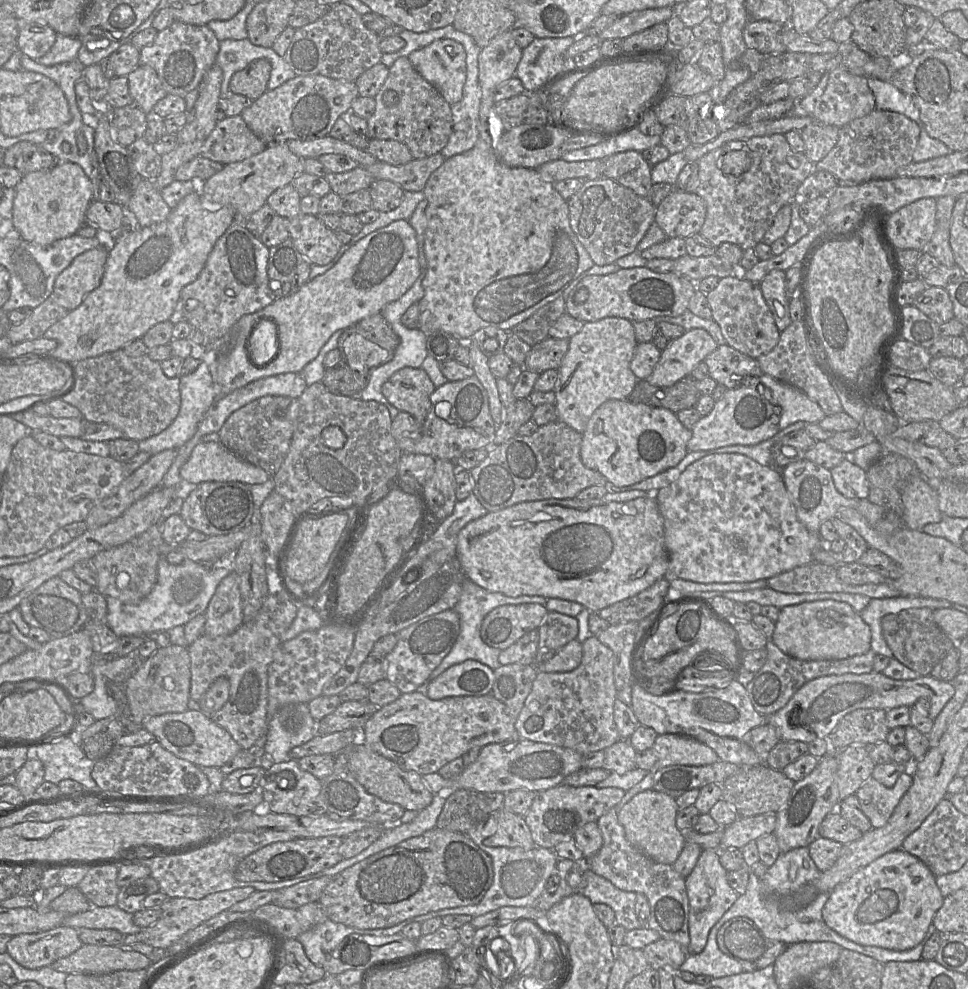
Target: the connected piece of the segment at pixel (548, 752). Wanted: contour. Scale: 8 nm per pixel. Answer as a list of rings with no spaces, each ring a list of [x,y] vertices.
[[[517,735],[504,742],[482,747],[477,760],[464,768],[456,779],[445,779],[438,772],[422,775],[422,779],[433,794],[446,794],[446,798],[458,789],[472,789],[484,794],[507,793],[520,788],[539,792],[561,784],[566,776],[580,770],[582,758],[572,749],[534,742]]]

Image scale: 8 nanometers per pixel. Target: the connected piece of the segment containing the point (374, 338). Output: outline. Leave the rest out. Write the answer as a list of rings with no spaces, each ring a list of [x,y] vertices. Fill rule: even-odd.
[[[381,312],[368,316],[352,326],[343,329],[338,340],[338,349],[341,352],[344,340],[351,334],[361,335],[387,350],[390,358],[393,358],[394,352],[400,343],[400,338],[392,330]]]

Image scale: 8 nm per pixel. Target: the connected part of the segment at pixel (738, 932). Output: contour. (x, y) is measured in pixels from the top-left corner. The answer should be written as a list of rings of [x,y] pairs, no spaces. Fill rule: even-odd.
[[[736,917],[717,933],[720,950],[739,962],[744,971],[753,972],[774,965],[787,944],[767,938],[748,918]]]

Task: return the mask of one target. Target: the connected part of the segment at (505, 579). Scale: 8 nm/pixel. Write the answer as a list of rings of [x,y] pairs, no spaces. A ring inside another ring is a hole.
[[[648,496],[626,502],[575,498],[520,502],[488,512],[464,526],[458,534],[457,554],[466,577],[487,591],[508,597],[529,595],[574,601],[591,612],[647,589],[665,576],[669,561],[657,497]]]

